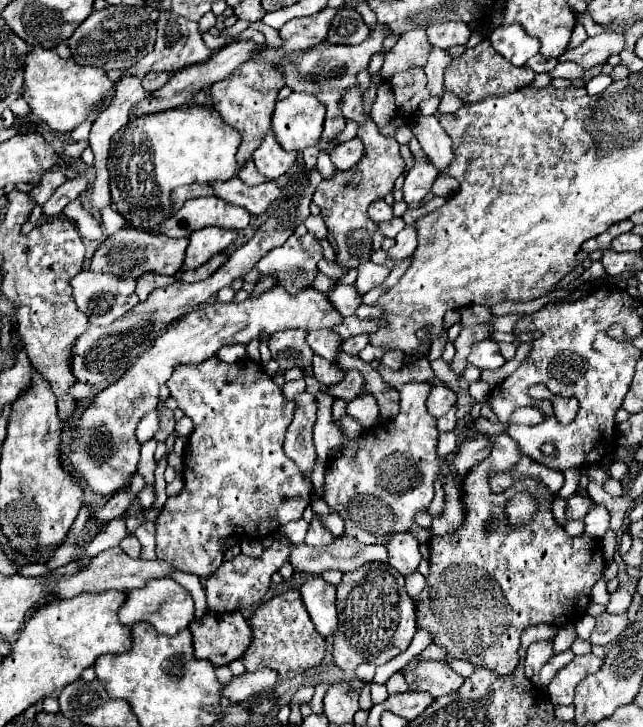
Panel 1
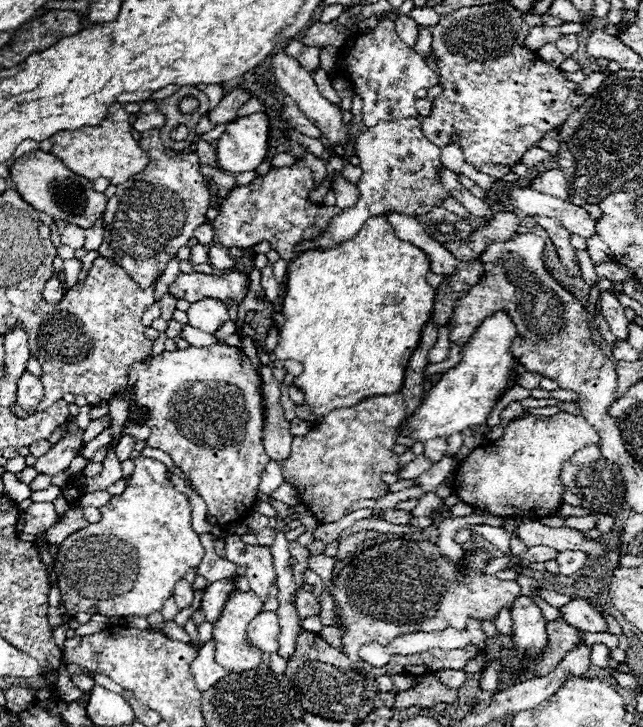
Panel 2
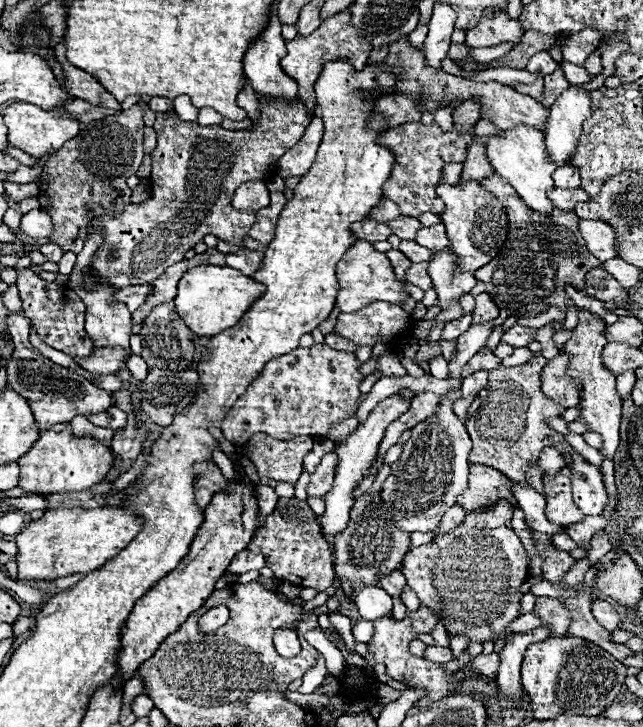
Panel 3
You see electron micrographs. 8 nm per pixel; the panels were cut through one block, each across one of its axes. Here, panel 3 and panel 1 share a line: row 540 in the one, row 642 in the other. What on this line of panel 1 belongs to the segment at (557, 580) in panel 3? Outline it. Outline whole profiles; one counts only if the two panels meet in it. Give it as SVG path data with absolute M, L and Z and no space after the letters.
M544 640L544 642L534 642L530 648L528 648L528 654L526 654L526 662L524 662L524 672L528 678L536 676L540 672L540 668L554 656L554 650L552 650L552 642L550 640Z

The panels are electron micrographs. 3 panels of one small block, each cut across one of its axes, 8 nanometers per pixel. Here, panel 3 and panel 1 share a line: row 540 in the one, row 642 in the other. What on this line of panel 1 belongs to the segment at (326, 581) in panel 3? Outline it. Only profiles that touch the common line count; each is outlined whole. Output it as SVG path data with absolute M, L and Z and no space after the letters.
M286 590L266 600L262 606L258 606L254 616L250 618L250 628L252 628L252 642L246 654L242 656L246 672L270 668L270 670L278 670L278 676L282 680L294 678L318 666L326 654L326 640L312 626L312 620L306 612L306 606L298 590Z

